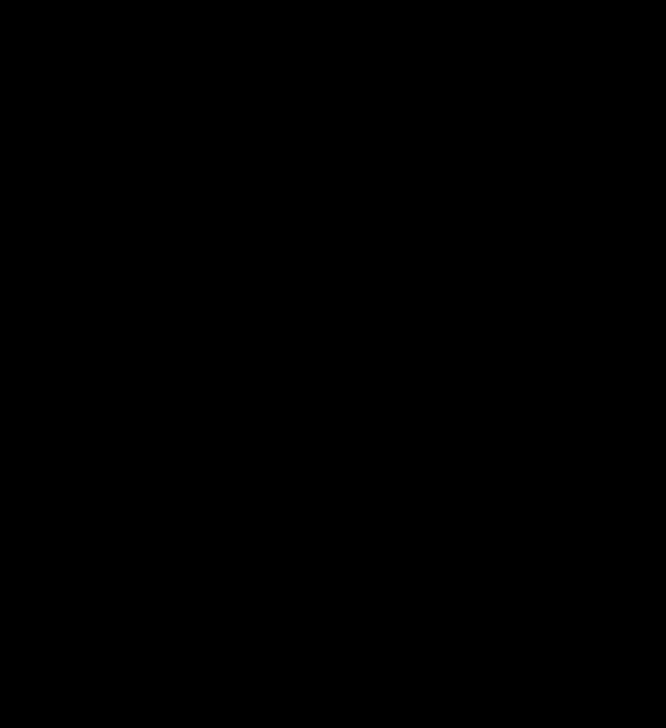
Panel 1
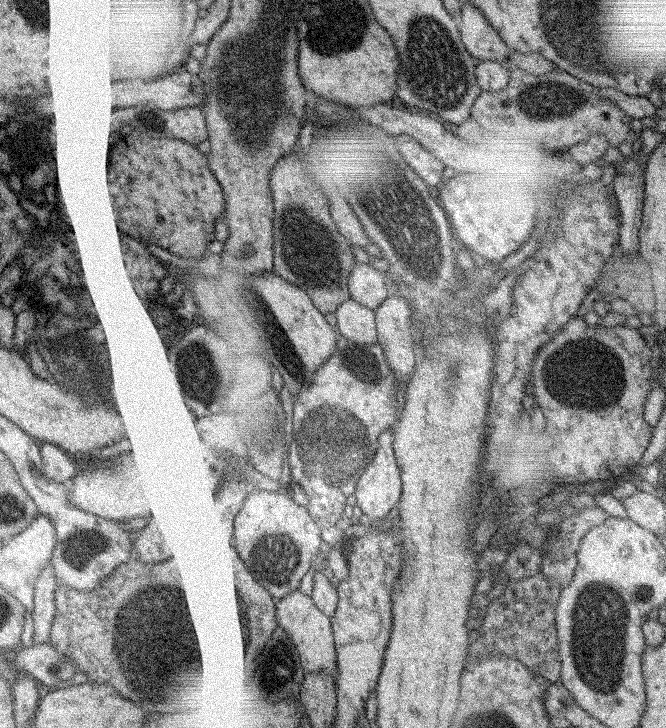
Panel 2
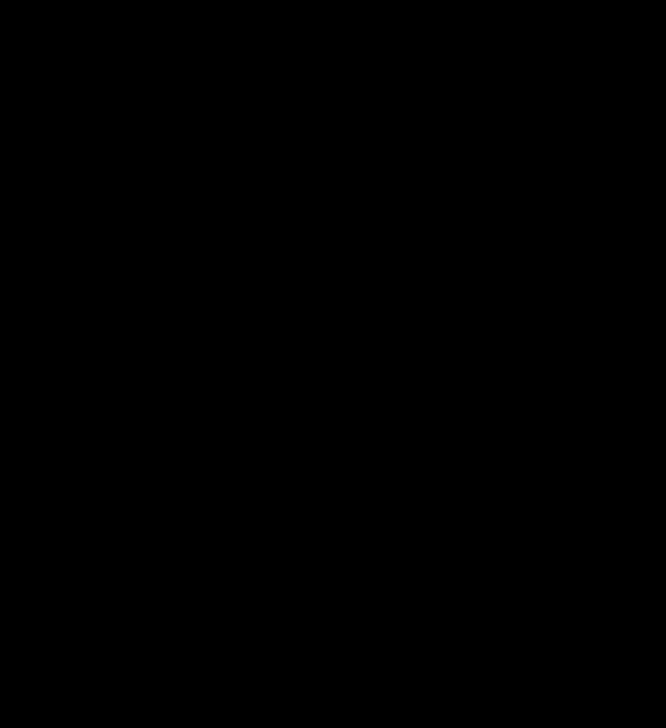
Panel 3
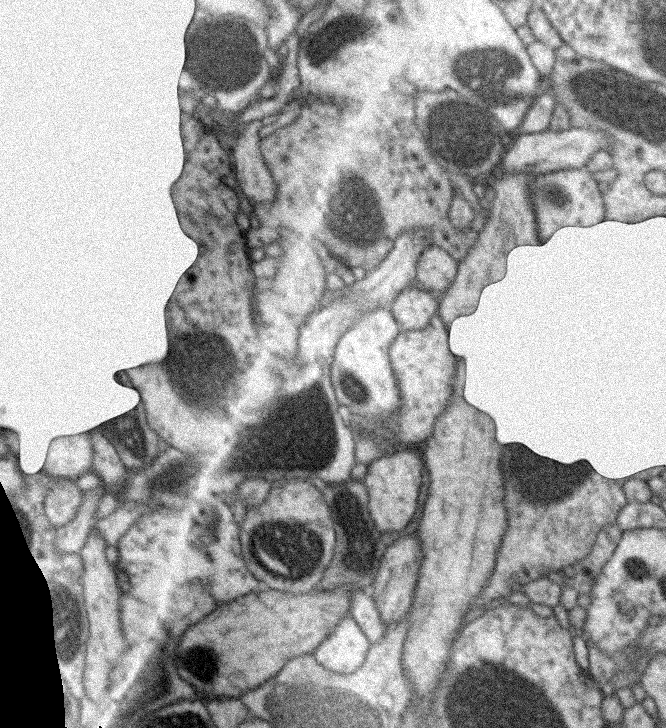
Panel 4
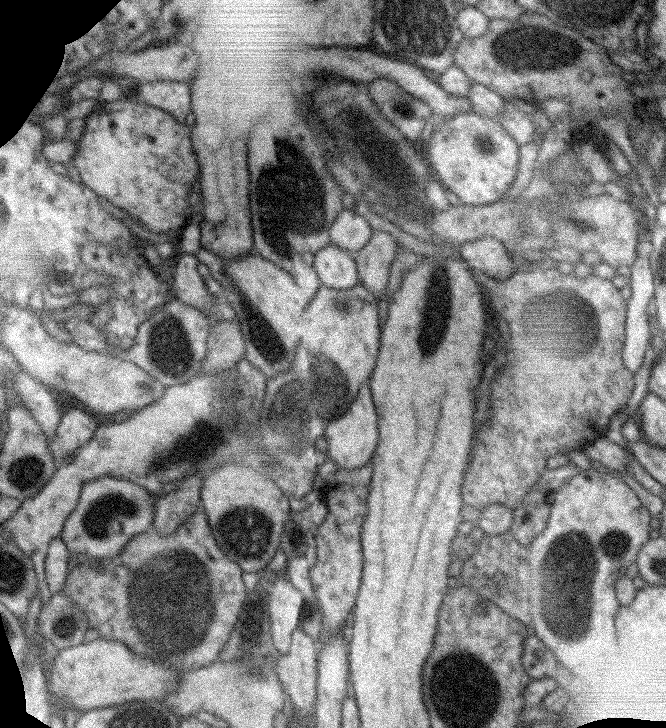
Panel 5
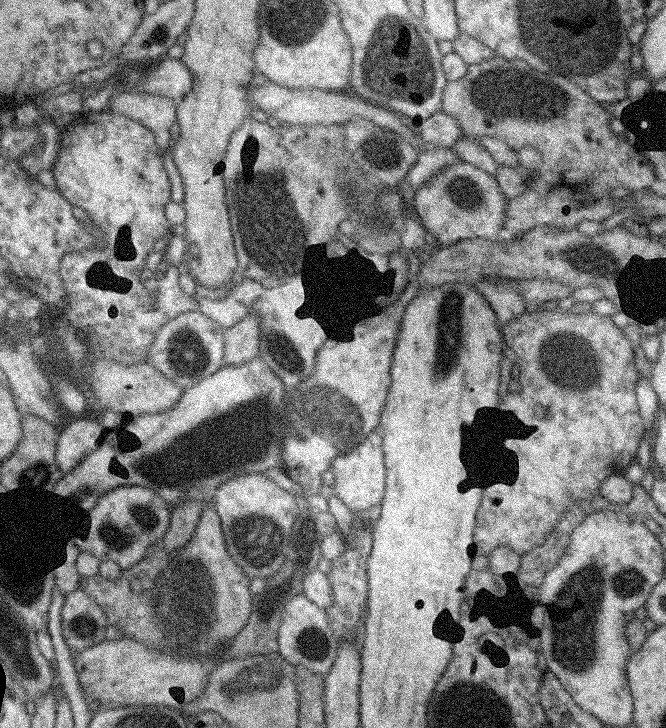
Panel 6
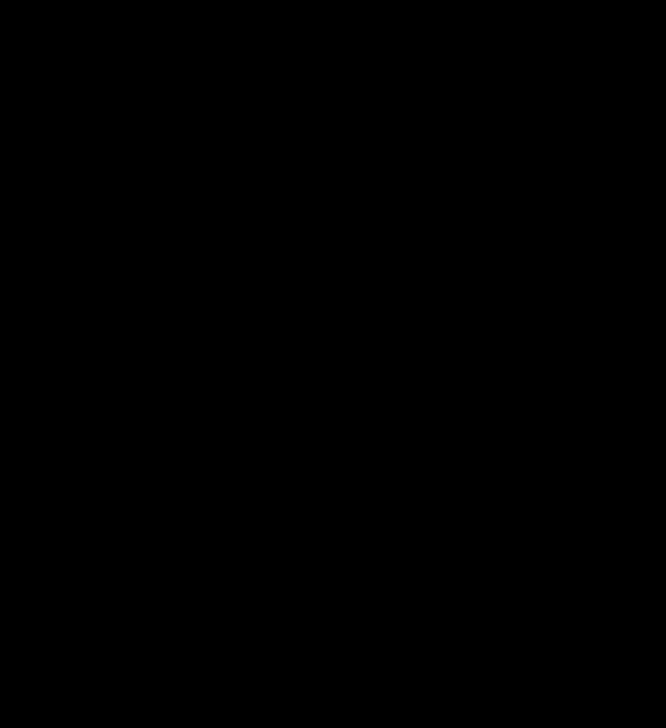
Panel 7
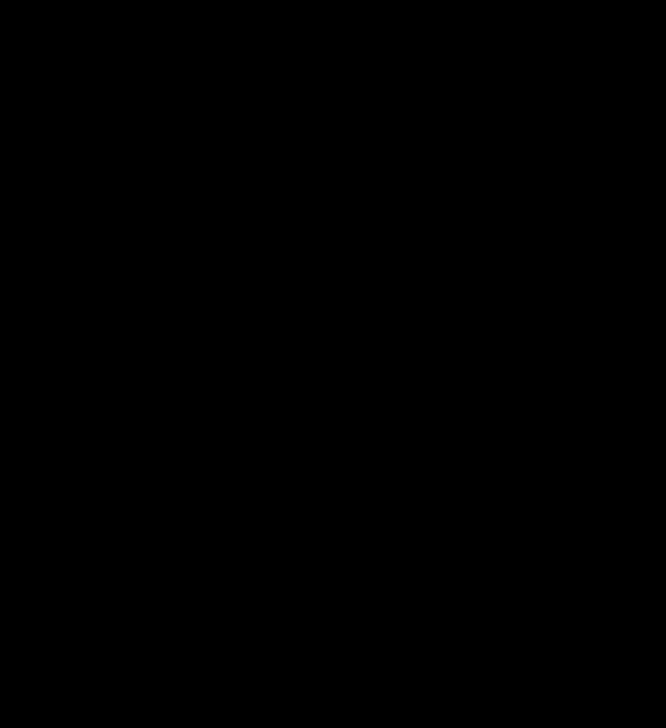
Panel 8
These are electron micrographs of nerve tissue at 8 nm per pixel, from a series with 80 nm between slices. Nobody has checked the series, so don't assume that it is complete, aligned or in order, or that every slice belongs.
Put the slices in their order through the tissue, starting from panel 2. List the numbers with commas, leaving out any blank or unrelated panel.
2, 5, 6, 4

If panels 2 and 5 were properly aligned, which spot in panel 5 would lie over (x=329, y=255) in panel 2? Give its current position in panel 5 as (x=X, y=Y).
(x=309, y=200)

